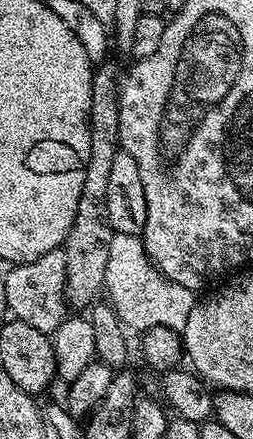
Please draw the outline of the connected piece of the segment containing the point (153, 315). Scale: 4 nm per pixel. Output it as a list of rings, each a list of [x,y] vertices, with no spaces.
[[[114,234],[112,236],[112,244],[108,248],[108,272],[106,273],[104,290],[107,295],[110,293],[108,302],[118,314],[119,322],[123,327],[129,328],[131,331],[133,331],[132,329],[138,330],[137,332],[155,330],[156,328],[168,328],[175,332],[181,332],[188,320],[188,312],[192,312],[196,301],[195,291],[168,280],[155,268],[150,257],[146,255],[146,246],[141,237],[136,234]]]

